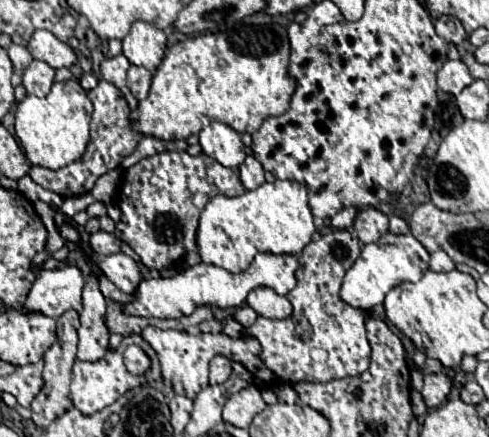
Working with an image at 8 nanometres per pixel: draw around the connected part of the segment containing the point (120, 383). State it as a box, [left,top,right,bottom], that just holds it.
[71,334,161,416]

